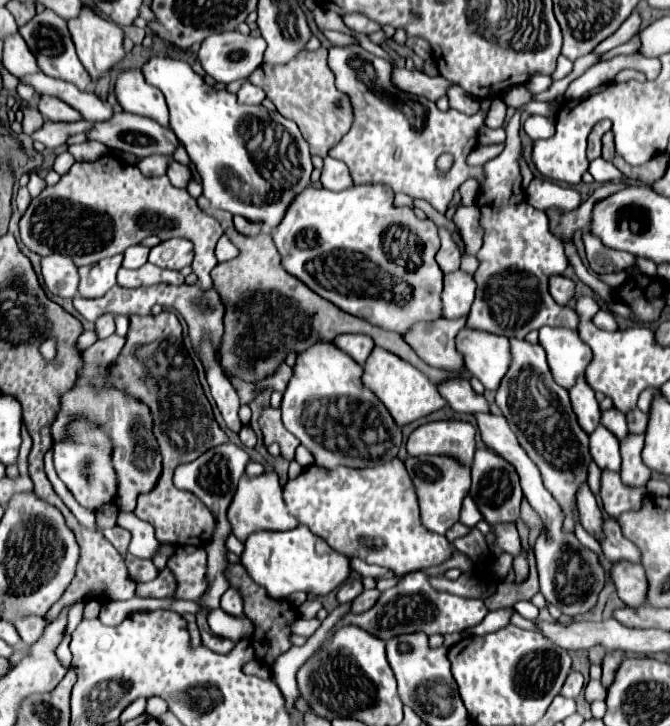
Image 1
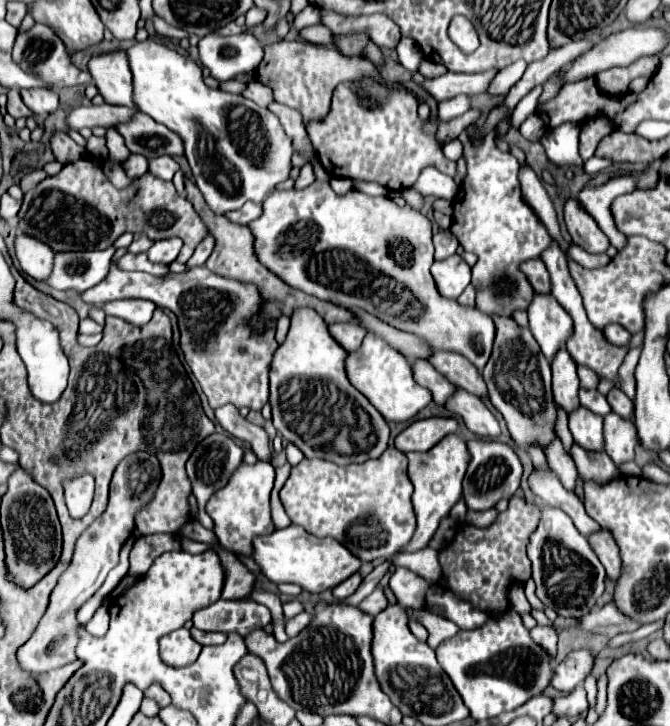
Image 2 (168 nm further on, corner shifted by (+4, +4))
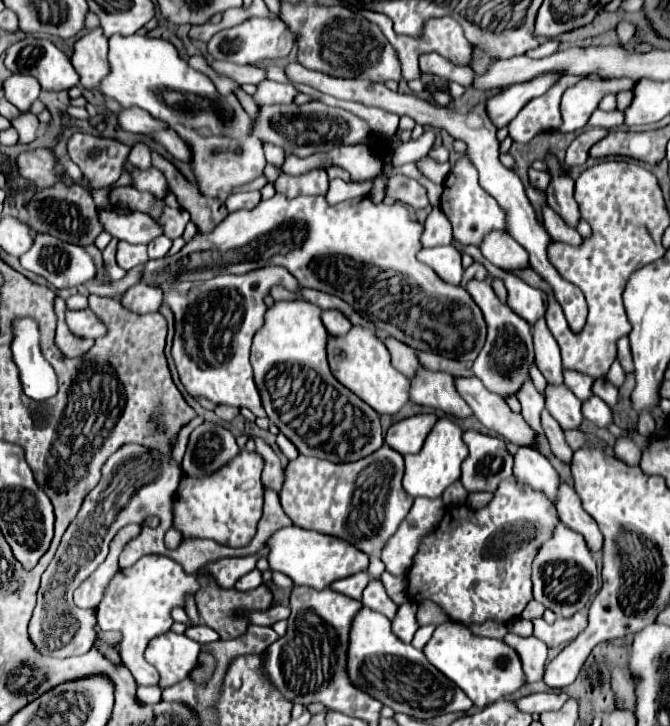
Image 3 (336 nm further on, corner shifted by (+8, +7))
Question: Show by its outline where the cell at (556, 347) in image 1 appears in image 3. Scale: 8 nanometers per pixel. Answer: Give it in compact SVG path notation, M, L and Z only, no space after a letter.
M467 245L463 251L474 258L474 261L482 263L490 275L504 279L504 285L508 289L508 301L506 303L514 313L518 313L530 325L536 319L544 317L544 311L546 311L546 295L544 295L544 291L540 291L536 287L530 287L522 279L518 279L518 277L514 277L514 275L510 275L510 273L492 265L483 257L477 246Z

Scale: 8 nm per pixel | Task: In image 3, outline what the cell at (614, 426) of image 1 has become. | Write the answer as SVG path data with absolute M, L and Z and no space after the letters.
M564 369L564 385L582 401L586 401L592 395L592 383L594 379L586 377L584 373L574 373L572 369Z

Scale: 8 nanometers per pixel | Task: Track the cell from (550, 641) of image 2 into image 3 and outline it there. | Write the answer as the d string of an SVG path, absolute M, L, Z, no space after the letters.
M508 633L504 639L506 639L506 645L516 649L518 657L522 657L522 669L526 673L526 683L540 681L544 675L548 647L536 637L520 637L514 633Z

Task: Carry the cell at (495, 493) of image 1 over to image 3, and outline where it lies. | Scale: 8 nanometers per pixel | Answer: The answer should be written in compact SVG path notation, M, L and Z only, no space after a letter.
M466 431L464 443L470 455L462 463L462 485L468 493L496 491L498 483L512 475L512 455L506 449L506 441L502 437Z

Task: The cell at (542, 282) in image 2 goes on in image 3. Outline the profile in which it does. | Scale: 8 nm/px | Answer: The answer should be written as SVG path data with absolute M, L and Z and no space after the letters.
M488 233L480 245L482 255L496 267L512 271L528 267L528 253L508 233Z

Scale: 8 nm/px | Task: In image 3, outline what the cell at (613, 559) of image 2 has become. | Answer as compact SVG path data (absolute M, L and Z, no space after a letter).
M564 481L562 485L558 485L558 505L556 505L558 513L560 513L560 521L564 525L568 525L570 529L574 529L576 533L580 533L590 551L594 553L596 559L600 559L602 553L602 533L596 525L596 521L584 513L582 505L580 505L580 497L576 495L576 491L572 487L568 487Z

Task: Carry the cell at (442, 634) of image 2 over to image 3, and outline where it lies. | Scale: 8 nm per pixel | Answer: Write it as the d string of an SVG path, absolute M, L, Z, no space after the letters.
M426 625L426 627L420 627L418 631L416 631L416 635L414 635L414 639L412 639L412 645L416 647L416 649L422 649L426 643L428 643L428 639L432 637L432 631L434 631L436 627L434 625Z

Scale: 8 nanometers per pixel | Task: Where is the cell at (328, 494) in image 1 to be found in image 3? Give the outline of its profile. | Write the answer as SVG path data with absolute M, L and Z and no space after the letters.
M382 445L370 457L342 465L298 455L286 467L286 483L280 491L280 503L294 525L340 537L360 551L378 557L382 545L386 545L396 533L414 501L402 489L402 475L404 459L388 445Z

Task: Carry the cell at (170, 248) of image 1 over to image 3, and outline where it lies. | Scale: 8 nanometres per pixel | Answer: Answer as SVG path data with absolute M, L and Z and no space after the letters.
M160 235L158 239L148 243L148 257L150 259L160 259L170 251L170 247L172 247L172 241L166 235Z

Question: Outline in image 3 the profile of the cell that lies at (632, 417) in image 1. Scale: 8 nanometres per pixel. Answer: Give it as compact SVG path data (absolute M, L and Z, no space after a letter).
M596 379L592 385L592 393L598 395L604 403L608 403L610 407L618 401L618 389L608 381L608 379Z

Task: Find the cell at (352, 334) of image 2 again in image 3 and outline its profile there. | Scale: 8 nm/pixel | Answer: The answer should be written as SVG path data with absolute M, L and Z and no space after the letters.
M336 309L322 311L322 323L324 323L324 327L328 329L330 335L344 335L352 327L350 319L346 315L342 315L340 311L336 311Z

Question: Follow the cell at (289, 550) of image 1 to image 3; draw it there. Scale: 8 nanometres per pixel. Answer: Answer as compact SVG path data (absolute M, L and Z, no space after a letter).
M296 525L280 529L268 539L266 545L270 547L270 555L268 555L270 569L288 575L294 581L294 585L326 589L336 579L344 579L368 569L368 557L360 549L354 549L352 545L348 545L346 541L340 541L334 535L306 531Z

